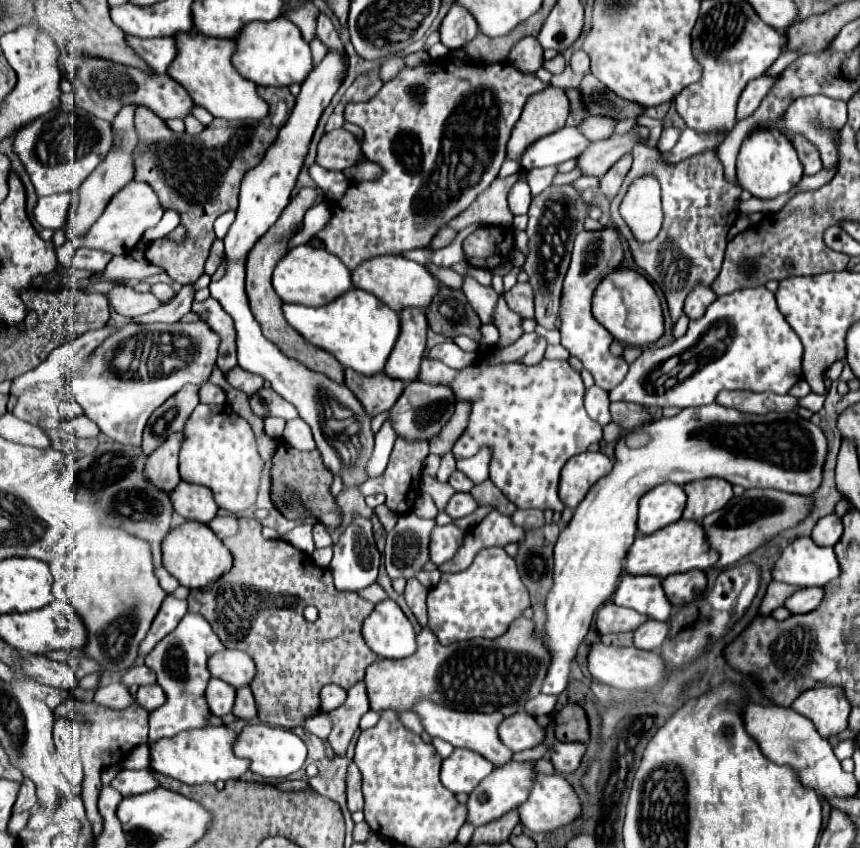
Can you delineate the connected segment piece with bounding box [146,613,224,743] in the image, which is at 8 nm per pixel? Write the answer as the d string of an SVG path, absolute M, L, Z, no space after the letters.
M186 613L184 619L178 623L178 627L172 633L168 633L152 649L152 653L146 655L146 665L156 671L158 685L164 689L164 693L168 697L168 701L162 707L158 707L156 711L150 713L150 743L154 743L154 741L158 741L162 737L174 737L176 733L180 733L184 729L196 729L196 727L204 727L206 725L206 717L210 715L206 699L204 699L204 691L206 691L206 685L210 681L210 671L208 671L206 663L208 663L208 657L212 657L220 649L224 649L224 645L220 643L218 635L212 631L210 623L204 617L200 617L200 615Z

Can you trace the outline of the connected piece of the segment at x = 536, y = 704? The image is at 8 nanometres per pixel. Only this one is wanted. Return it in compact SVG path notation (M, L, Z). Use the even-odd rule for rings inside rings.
M540 693L538 697L530 699L530 701L526 703L526 707L524 707L524 709L526 709L530 715L538 717L538 715L552 713L554 705L556 705L556 697L554 697L554 695L542 695L542 693Z

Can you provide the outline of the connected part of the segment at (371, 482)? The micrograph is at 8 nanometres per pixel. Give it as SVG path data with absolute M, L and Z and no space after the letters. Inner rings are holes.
M398 437L396 439L396 445L392 449L392 455L390 455L390 463L386 467L386 471L380 475L380 477L374 477L374 479L368 479L364 483L364 487L360 487L360 493L366 497L366 495L376 495L376 493L384 493L386 495L386 505L394 511L394 513L408 513L420 493L418 485L420 485L420 473L422 473L422 463L428 455L428 441L424 439L414 439L414 441L408 441L408 439L402 439Z

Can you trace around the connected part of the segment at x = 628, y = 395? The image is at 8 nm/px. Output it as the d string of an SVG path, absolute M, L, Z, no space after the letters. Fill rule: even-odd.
M766 287L738 289L718 297L704 313L704 317L690 321L684 337L670 347L642 349L640 357L630 365L628 375L610 391L610 401L632 401L646 407L700 407L716 399L722 389L772 391L786 395L790 387L802 377L802 343L792 327L778 311L774 295Z

